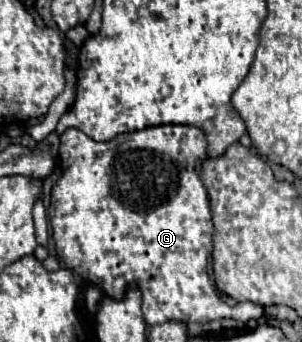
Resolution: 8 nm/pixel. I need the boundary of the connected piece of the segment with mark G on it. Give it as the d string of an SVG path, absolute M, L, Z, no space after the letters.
M162 124L120 134L110 142L94 142L84 132L68 128L60 140L62 178L52 188L48 216L56 250L70 270L98 284L110 298L122 298L126 284L136 282L142 290L142 312L148 326L164 324L166 320L192 324L234 318L248 322L264 316L264 308L254 302L240 302L236 308L230 308L206 274L214 228L208 194L200 180L200 164L206 158L206 136L200 128Z

